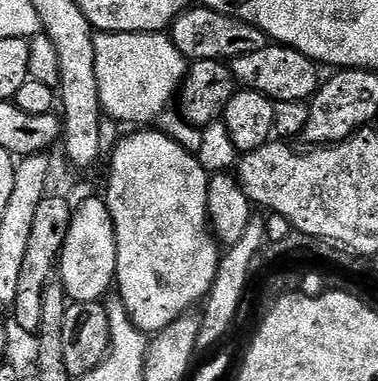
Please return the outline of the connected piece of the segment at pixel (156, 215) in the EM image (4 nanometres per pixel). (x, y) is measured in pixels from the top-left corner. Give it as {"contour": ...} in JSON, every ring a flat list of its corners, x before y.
{"contour":[[150,131,127,132,130,134,115,147,110,157,110,178,106,181,104,200,114,224,117,296,121,297,126,316,132,324,143,333,153,335,176,319,187,316,194,304,197,306,205,302,216,279,220,249,208,228,208,174,202,169,197,156,174,140,169,132,146,132]]}

